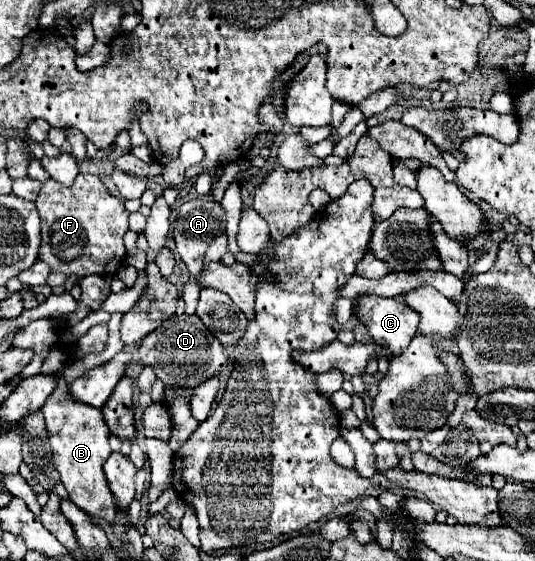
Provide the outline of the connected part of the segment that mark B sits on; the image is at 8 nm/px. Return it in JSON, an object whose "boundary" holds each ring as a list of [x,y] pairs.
{"boundary":[[[58,379],[56,391],[52,391],[52,395],[42,405],[42,413],[46,419],[48,439],[54,453],[54,467],[60,473],[60,479],[70,499],[88,515],[114,523],[116,505],[114,505],[112,491],[108,489],[108,481],[104,479],[104,469],[102,469],[104,461],[112,453],[108,445],[110,431],[104,425],[102,411],[96,407],[88,407],[84,403],[72,401],[72,397],[68,395],[66,381]]]}

